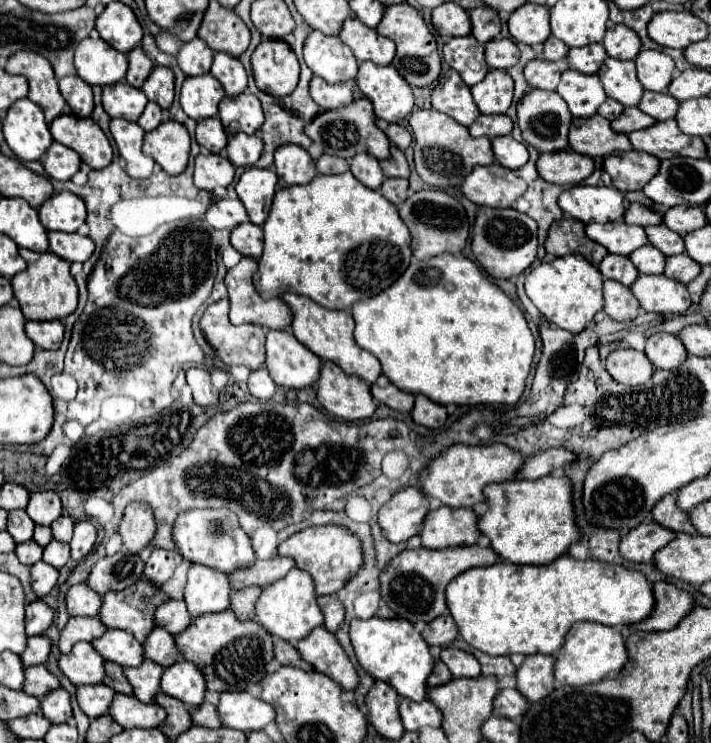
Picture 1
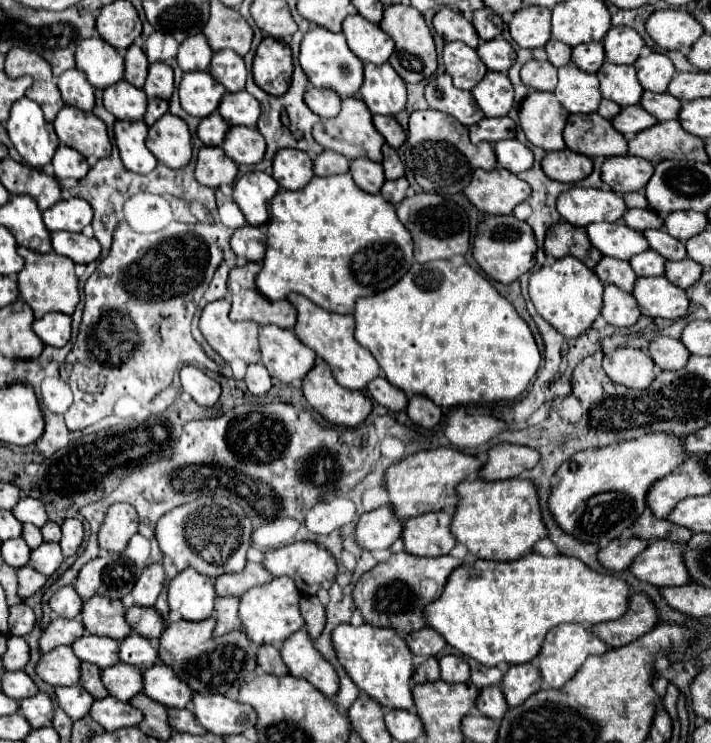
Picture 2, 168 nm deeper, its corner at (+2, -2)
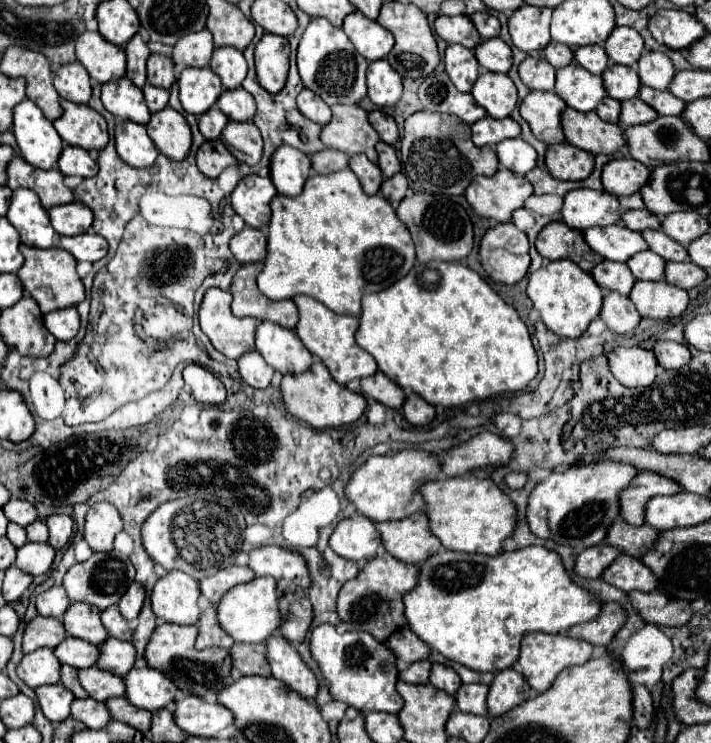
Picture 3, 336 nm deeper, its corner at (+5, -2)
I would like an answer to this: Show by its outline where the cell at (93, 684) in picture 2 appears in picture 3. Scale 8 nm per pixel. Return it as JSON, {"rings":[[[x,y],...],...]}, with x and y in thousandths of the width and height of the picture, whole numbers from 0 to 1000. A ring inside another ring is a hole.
{"rings":[[[86,895],[86,922],[94,925],[105,938],[122,938],[122,930],[111,922],[108,900],[100,895]]]}

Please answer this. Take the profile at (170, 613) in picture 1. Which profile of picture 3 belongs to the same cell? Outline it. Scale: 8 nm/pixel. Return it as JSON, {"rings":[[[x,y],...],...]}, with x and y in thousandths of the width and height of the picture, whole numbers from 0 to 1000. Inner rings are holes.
{"rings":[[[162,814],[162,817],[153,817],[150,822],[142,825],[142,838],[145,838],[145,844],[150,847],[150,852],[153,852],[156,857],[165,857],[165,860],[173,860],[173,863],[181,863],[181,860],[184,860],[184,852],[187,852],[184,838],[176,836],[176,833],[167,828],[165,814]]]}

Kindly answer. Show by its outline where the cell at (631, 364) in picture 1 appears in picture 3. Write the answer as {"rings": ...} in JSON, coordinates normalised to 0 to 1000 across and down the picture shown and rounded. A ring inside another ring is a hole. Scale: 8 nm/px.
{"rings":[[[868,467],[854,483],[859,502],[879,521],[907,521],[921,513],[924,483],[918,472],[904,467]]]}

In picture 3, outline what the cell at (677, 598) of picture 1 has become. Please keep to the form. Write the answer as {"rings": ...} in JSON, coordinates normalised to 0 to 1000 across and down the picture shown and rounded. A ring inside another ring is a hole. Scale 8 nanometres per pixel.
{"rings":[[[848,812],[837,833],[803,844],[795,855],[851,871],[865,857],[865,852],[873,847],[876,838],[879,838],[879,822],[868,812]]]}

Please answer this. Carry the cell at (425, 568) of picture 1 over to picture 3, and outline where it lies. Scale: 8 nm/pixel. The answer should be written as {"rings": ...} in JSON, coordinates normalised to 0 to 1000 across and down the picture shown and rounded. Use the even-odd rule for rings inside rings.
{"rings":[[[547,744],[519,752],[516,760],[505,769],[505,774],[480,790],[477,803],[474,803],[477,833],[488,838],[494,849],[522,852],[527,860],[541,865],[553,849],[572,841],[567,830],[564,801],[578,795],[586,787],[586,774],[589,774],[586,760],[564,758]]]}

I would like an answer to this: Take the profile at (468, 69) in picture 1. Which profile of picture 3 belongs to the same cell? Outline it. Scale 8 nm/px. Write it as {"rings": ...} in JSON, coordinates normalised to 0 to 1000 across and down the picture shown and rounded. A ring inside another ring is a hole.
{"rings":[[[632,61],[626,69],[626,96],[646,122],[660,125],[674,104],[674,85],[662,66]]]}

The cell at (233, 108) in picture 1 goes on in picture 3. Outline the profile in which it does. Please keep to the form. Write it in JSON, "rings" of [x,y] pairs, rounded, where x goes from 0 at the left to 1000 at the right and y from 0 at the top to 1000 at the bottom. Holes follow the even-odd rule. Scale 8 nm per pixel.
{"rings":[[[339,117],[325,122],[316,120],[305,136],[308,147],[325,160],[325,163],[353,163],[359,155],[359,136],[356,128],[342,122]]]}

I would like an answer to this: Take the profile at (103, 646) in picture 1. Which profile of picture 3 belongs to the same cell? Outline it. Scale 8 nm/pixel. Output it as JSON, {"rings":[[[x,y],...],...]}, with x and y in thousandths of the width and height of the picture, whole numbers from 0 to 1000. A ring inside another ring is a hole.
{"rings":[[[94,857],[75,876],[77,876],[77,884],[86,892],[94,892],[94,895],[100,895],[105,900],[131,898],[136,884],[139,884],[139,871],[136,868],[128,868],[128,865],[117,863],[117,860],[108,860],[108,857]]]}

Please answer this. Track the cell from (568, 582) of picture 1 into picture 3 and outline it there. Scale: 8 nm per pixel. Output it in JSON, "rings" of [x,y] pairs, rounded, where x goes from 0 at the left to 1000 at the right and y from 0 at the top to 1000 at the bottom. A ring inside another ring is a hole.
{"rings":[[[736,736],[724,742],[707,742],[707,747],[671,747],[671,744],[643,744],[632,739],[617,739],[612,747],[598,752],[589,763],[589,782],[584,793],[567,801],[570,833],[578,849],[601,865],[606,873],[617,876],[623,884],[648,892],[665,903],[716,900],[730,882],[730,865],[736,855],[764,849],[764,852],[795,852],[812,838],[837,833],[845,812],[837,803],[812,790],[797,774],[786,747],[767,736]]]}

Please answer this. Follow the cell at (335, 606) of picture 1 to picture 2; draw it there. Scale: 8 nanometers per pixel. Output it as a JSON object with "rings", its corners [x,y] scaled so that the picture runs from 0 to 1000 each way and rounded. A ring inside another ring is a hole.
{"rings":[[[425,803],[422,820],[425,820],[425,830],[430,836],[433,855],[439,860],[444,860],[459,844],[459,817],[450,812],[447,803]]]}

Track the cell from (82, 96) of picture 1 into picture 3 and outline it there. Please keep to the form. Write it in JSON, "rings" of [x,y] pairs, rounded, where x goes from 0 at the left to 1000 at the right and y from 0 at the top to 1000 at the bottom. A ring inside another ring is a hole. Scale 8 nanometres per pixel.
{"rings":[[[111,82],[83,90],[77,96],[77,120],[89,133],[97,133],[103,139],[122,139],[128,133],[128,112],[122,93]]]}

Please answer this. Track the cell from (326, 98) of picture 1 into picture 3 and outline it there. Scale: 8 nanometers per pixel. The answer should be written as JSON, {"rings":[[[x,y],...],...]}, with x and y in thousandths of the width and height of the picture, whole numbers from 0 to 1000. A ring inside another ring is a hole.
{"rings":[[[426,120],[423,125],[421,125],[421,131],[418,131],[418,144],[421,144],[421,149],[432,157],[432,160],[437,160],[437,163],[443,163],[443,166],[449,166],[449,168],[460,168],[463,163],[466,163],[466,147],[463,147],[463,141],[454,136],[454,133],[449,133],[440,122],[435,122],[435,120]]]}

